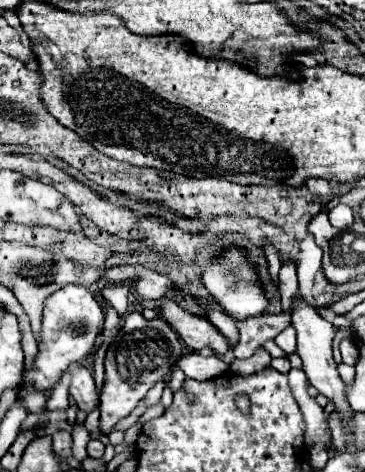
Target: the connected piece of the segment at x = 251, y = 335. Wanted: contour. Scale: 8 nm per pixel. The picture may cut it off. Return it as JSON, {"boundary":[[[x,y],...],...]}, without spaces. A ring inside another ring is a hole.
{"boundary":[[[280,312],[278,314],[264,313],[256,318],[248,318],[244,322],[236,322],[240,330],[240,342],[238,348],[234,348],[236,358],[250,358],[256,348],[264,346],[268,340],[274,340],[280,330],[284,330],[288,324],[291,324],[291,315],[289,312]]]}

